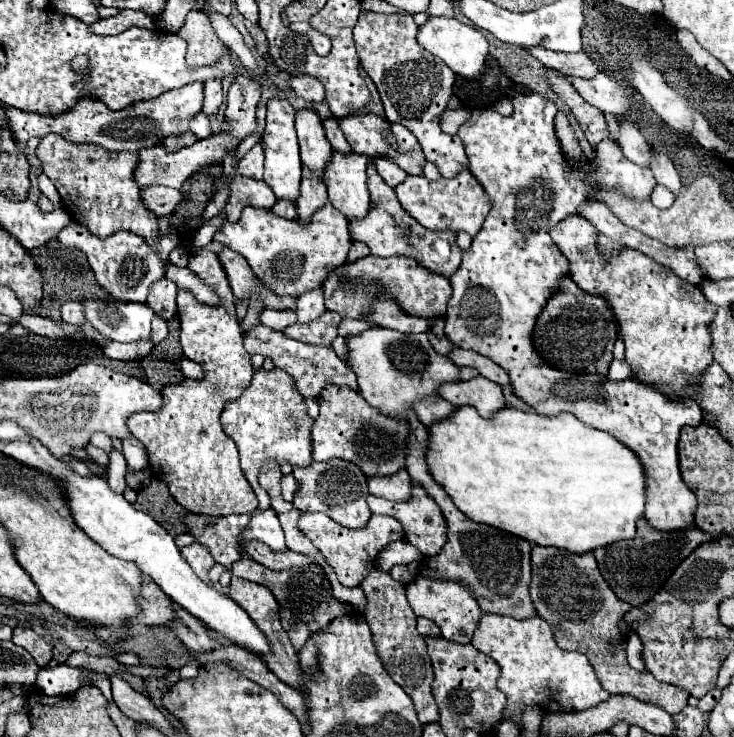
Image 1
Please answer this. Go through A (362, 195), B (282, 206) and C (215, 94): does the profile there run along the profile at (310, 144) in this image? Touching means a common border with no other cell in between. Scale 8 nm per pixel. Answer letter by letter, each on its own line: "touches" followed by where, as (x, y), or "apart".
A: touches (326, 163)
B: apart
C: apart

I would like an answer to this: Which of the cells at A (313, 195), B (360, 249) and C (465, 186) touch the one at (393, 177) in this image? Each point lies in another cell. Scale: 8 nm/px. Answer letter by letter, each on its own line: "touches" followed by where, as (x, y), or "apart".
A: apart
B: apart
C: touches (402, 181)

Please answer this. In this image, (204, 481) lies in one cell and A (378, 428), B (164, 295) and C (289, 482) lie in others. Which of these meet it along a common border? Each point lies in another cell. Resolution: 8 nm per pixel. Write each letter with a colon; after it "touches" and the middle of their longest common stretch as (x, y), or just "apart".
A: apart
B: touches (176, 302)
C: apart

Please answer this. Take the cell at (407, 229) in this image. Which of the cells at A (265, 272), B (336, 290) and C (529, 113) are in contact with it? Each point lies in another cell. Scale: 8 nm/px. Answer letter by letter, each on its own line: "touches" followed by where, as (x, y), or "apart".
A: touches (349, 231)
B: touches (416, 260)
C: touches (459, 265)

